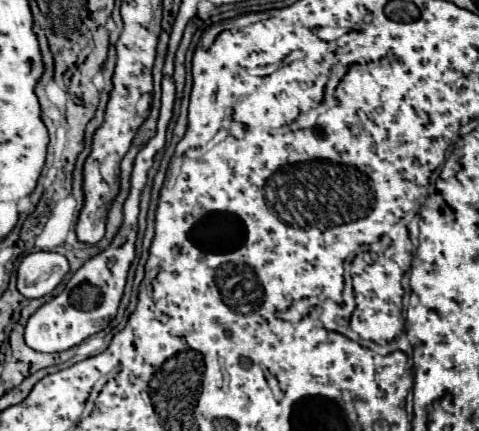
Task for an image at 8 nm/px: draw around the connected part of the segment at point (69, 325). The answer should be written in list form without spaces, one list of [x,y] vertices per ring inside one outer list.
[[[124,222],[110,242],[106,250],[98,256],[90,258],[64,286],[64,292],[42,304],[32,318],[28,318],[28,326],[24,332],[26,344],[38,352],[64,352],[84,338],[100,332],[114,316],[124,292],[128,268],[136,256],[136,224]]]

